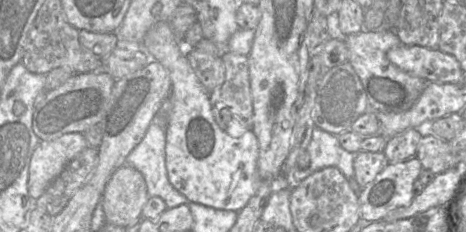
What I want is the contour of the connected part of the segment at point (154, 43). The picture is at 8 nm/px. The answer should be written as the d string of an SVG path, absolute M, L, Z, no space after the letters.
M159 21L145 34L142 45L152 58L162 64L171 79L171 113L166 127L165 163L172 186L188 200L219 210L239 212L259 188L257 170L258 140L252 130L239 137L232 137L222 130L213 115L209 92L198 80L186 57L186 50L177 40L167 21Z

